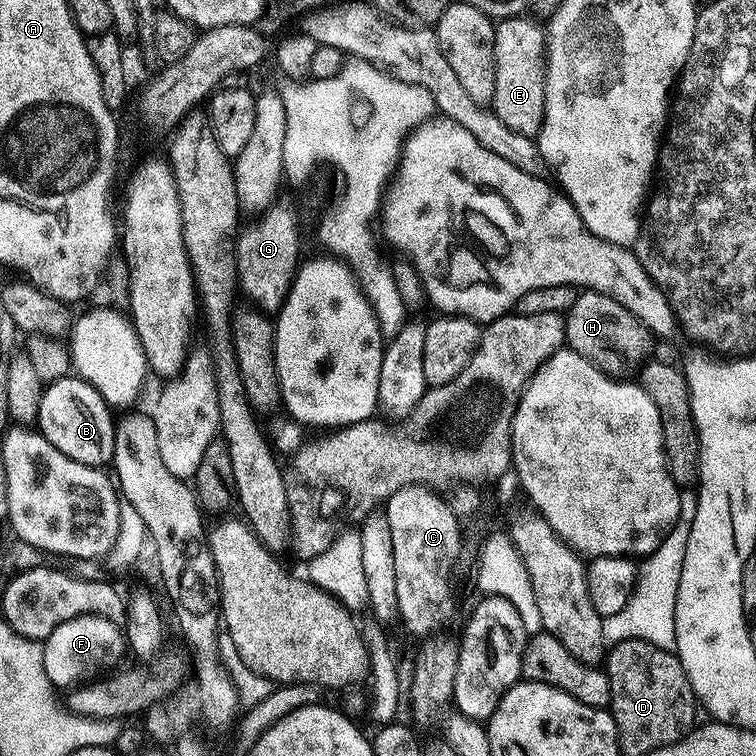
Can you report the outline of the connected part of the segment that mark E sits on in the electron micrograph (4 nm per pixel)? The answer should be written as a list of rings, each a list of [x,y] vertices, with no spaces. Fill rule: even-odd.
[[[518,15],[501,19],[496,24],[494,38],[494,98],[490,108],[496,116],[518,134],[539,137],[544,121],[544,103],[546,102],[546,53],[548,51],[548,33],[545,25],[531,15]]]

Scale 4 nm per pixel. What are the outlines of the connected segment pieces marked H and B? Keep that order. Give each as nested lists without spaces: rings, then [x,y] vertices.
[[[584,290],[580,297],[567,309],[564,321],[564,338],[567,347],[582,354],[590,363],[596,365],[610,376],[617,378],[627,377],[628,371],[635,369],[637,364],[649,355],[648,340],[650,333],[641,324],[629,308],[622,306],[606,292]]]
[[[69,374],[61,380],[51,381],[43,389],[34,424],[46,441],[66,454],[67,458],[100,466],[111,461],[112,451],[118,443],[118,428],[115,423],[112,425],[111,414],[113,415],[93,386],[79,376]]]

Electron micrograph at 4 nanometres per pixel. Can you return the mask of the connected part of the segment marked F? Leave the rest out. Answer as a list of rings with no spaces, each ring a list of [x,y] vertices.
[[[79,616],[70,622],[62,622],[62,626],[58,626],[43,641],[44,646],[44,670],[46,678],[52,683],[52,687],[56,690],[68,690],[73,686],[79,685],[81,682],[87,681],[100,667],[108,668],[120,655],[126,652],[125,633],[114,622],[110,622],[101,616]]]

